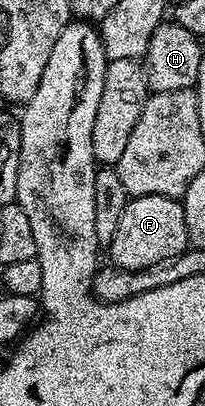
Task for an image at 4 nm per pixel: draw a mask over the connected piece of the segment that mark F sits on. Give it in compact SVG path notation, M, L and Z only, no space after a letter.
M145 195L128 200L121 212L117 231L109 244L110 264L117 269L141 271L172 261L189 248L182 200L165 195Z

